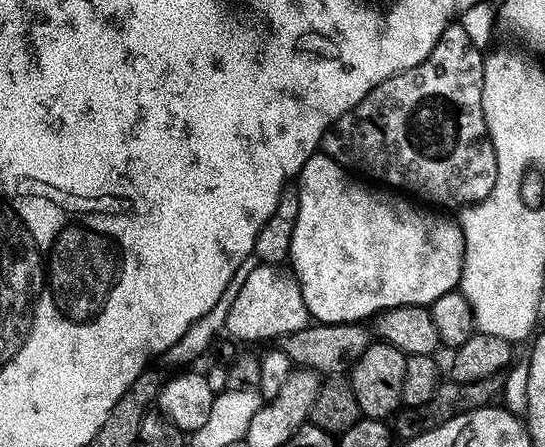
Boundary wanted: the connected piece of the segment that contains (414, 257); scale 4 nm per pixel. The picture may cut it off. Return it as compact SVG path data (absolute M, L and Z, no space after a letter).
M322 153L311 155L305 161L305 165L299 168L297 176L299 204L297 205L297 221L293 225L289 267L303 294L308 316L320 323L358 323L370 320L379 312L389 310L390 307L430 305L434 303L437 297L445 294L447 290L458 288L459 279L463 276L463 235L458 222L451 220L450 223L443 216L443 213L436 213L426 206L416 205L410 198L404 197L402 194L392 193L390 190L387 190L388 192L374 191L371 187L362 187L357 181L358 178L352 177L353 179L350 179L350 177L352 176L347 168Z

